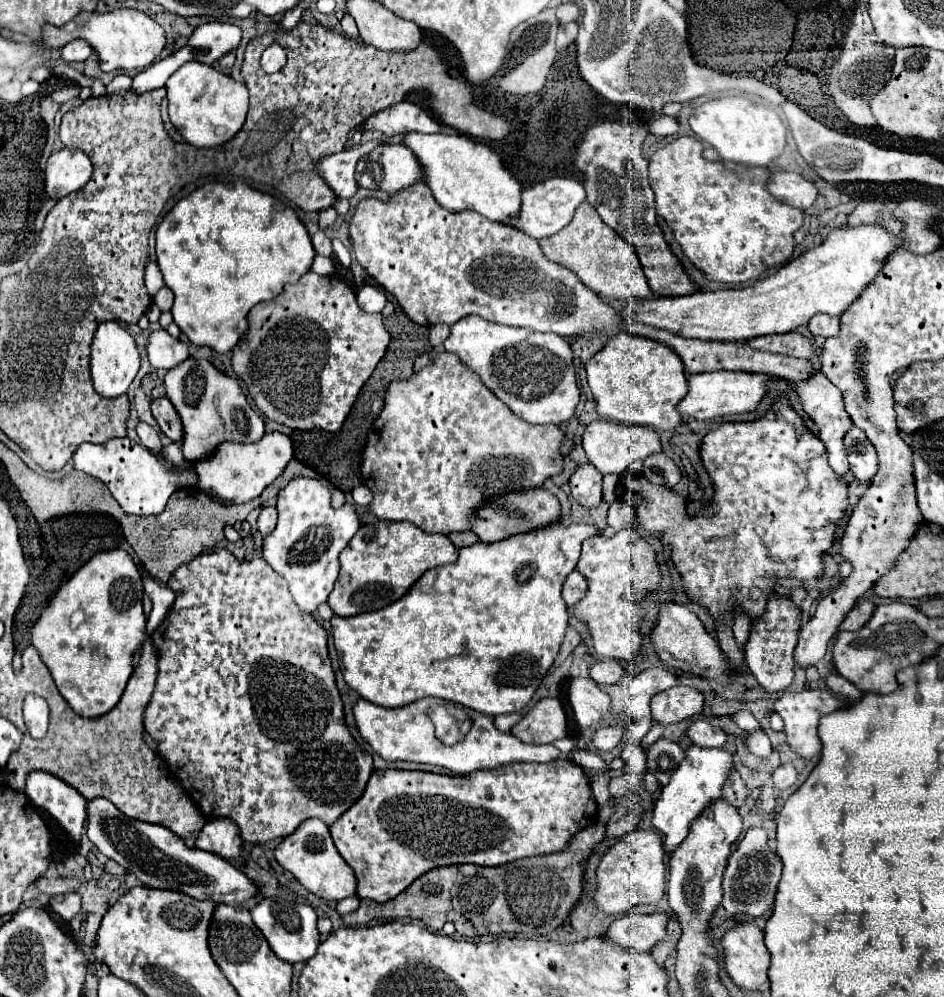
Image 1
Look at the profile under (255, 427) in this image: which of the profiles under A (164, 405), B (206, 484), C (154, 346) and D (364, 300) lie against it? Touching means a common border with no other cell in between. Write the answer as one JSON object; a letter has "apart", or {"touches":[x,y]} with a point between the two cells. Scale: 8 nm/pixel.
{"A":{"touches":[178,414]},"B":{"touches":[227,441]},"C":{"touches":[177,364]},"D":"apart"}

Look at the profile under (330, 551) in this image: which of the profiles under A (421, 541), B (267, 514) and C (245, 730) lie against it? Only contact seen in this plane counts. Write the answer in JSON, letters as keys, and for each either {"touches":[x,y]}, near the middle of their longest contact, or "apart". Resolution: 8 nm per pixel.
{"A":{"touches":[340,563]},"B":{"touches":[276,522]},"C":{"touches":[287,585]}}

